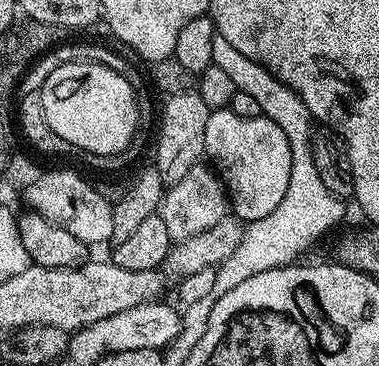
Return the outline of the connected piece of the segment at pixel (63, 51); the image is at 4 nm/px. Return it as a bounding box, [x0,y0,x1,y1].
[16,43,155,171]

